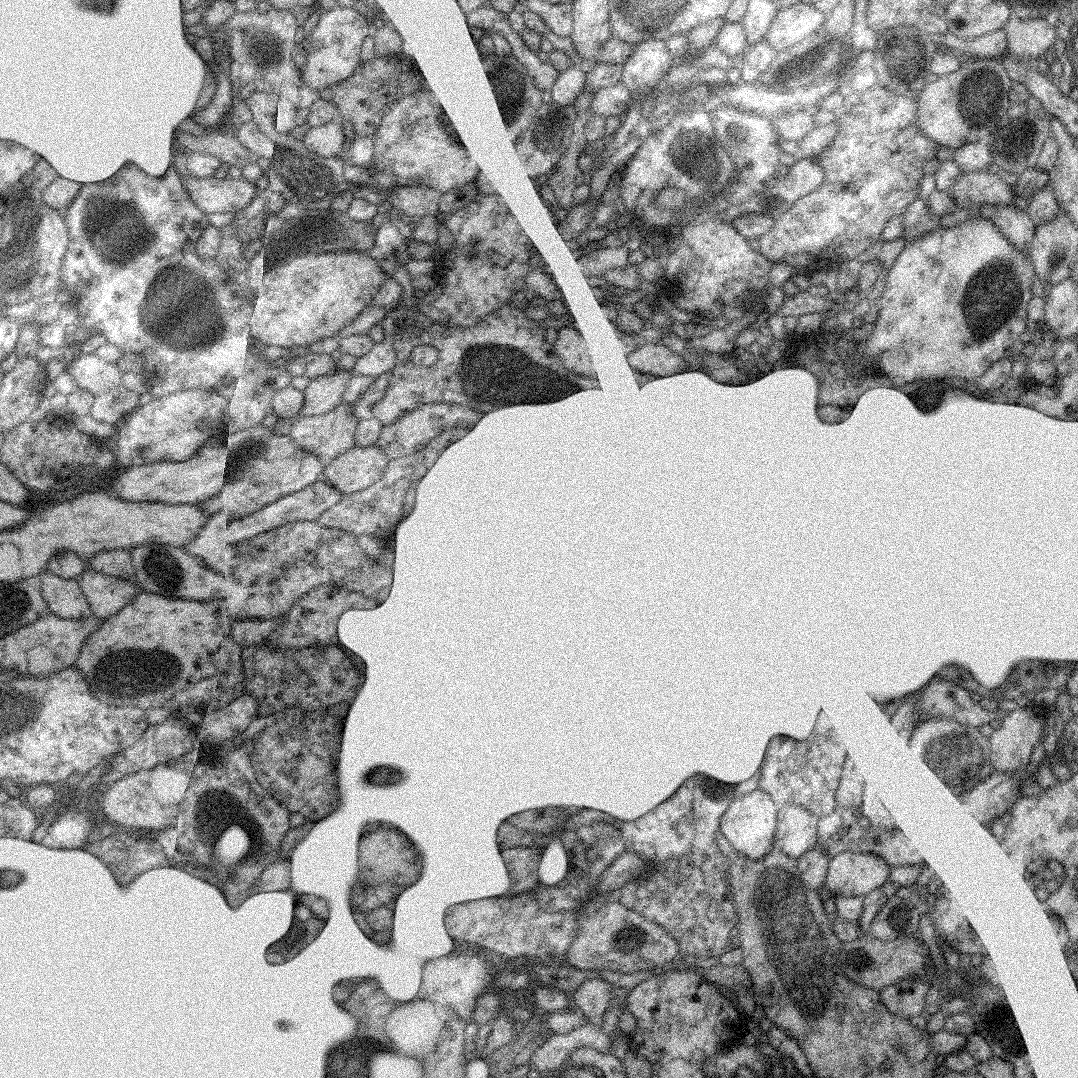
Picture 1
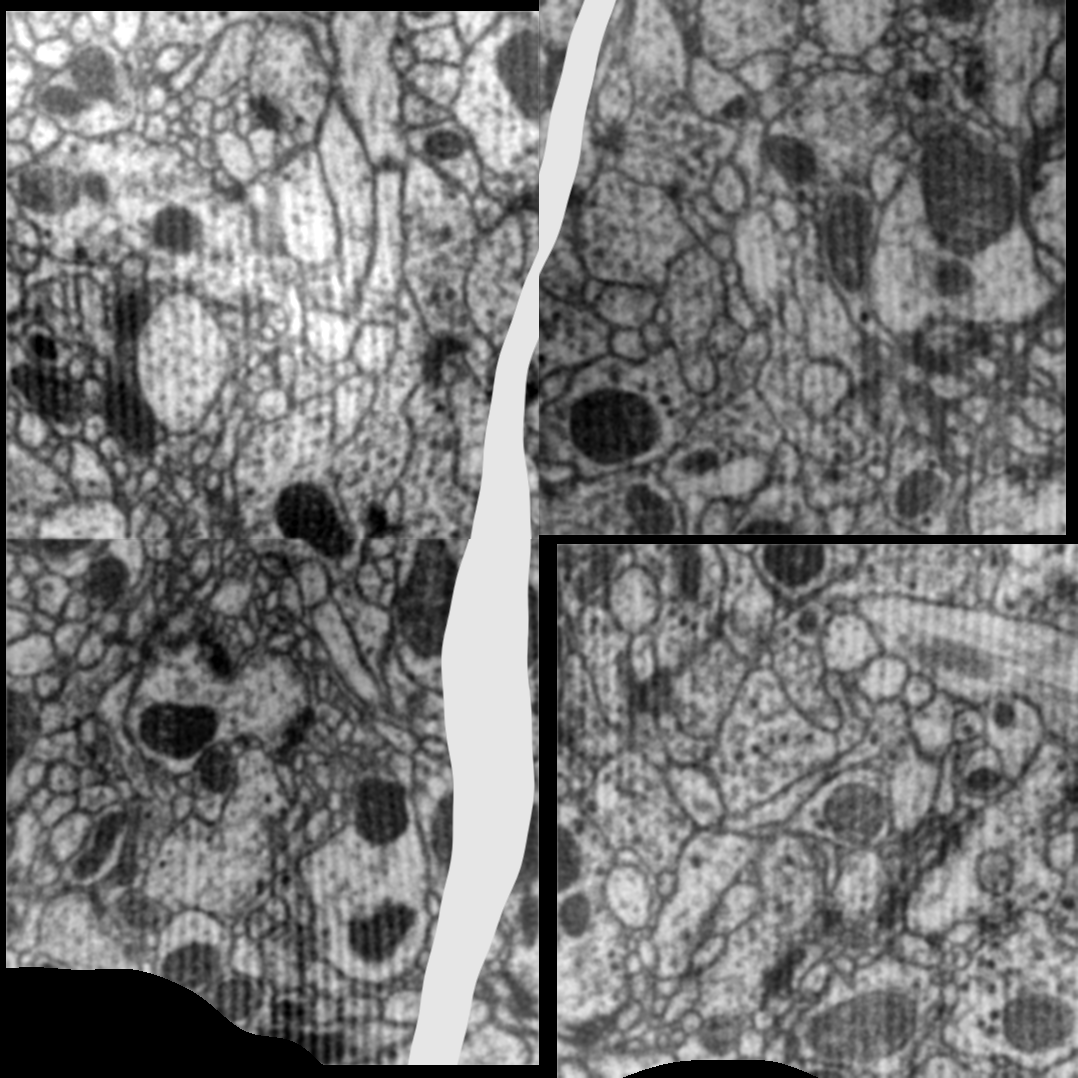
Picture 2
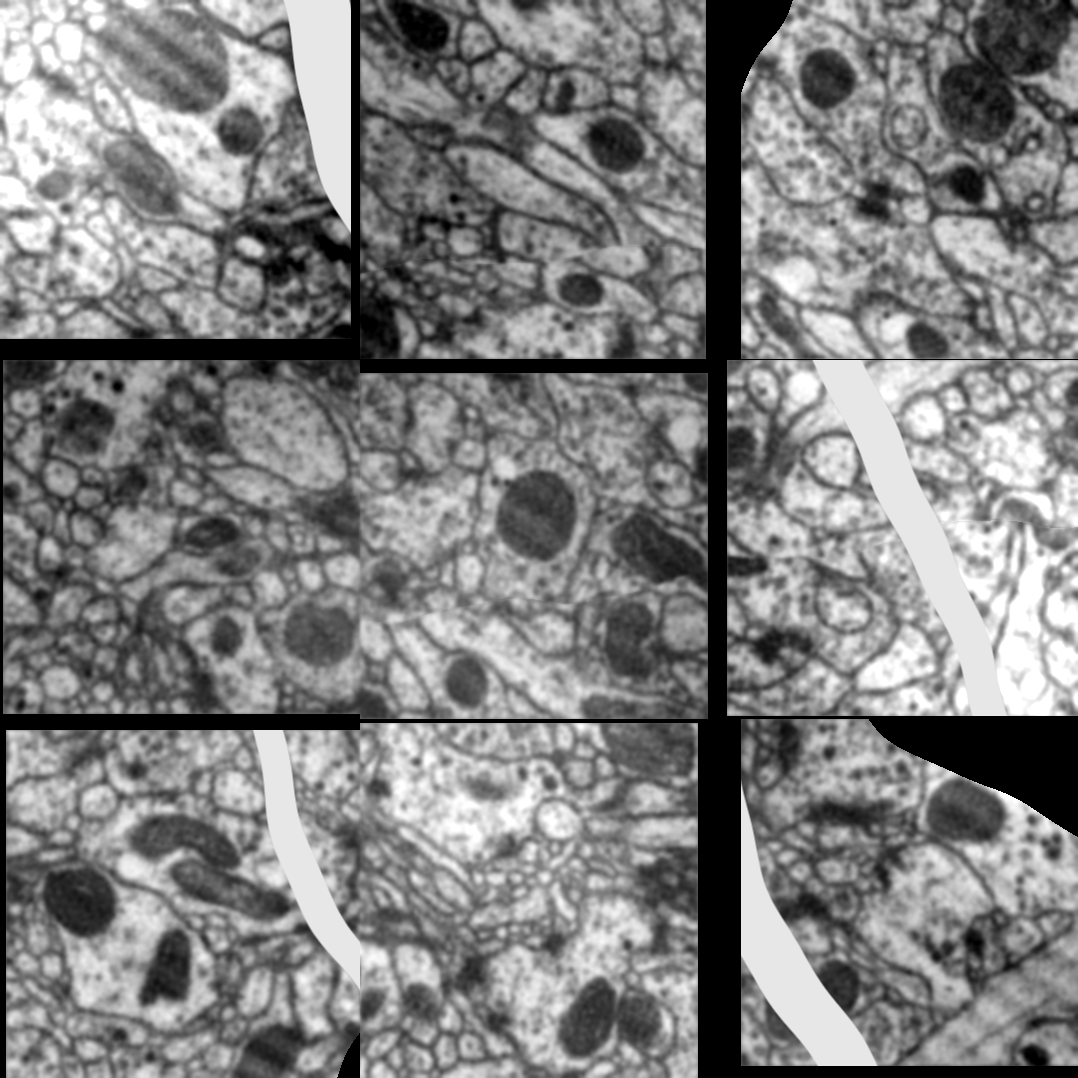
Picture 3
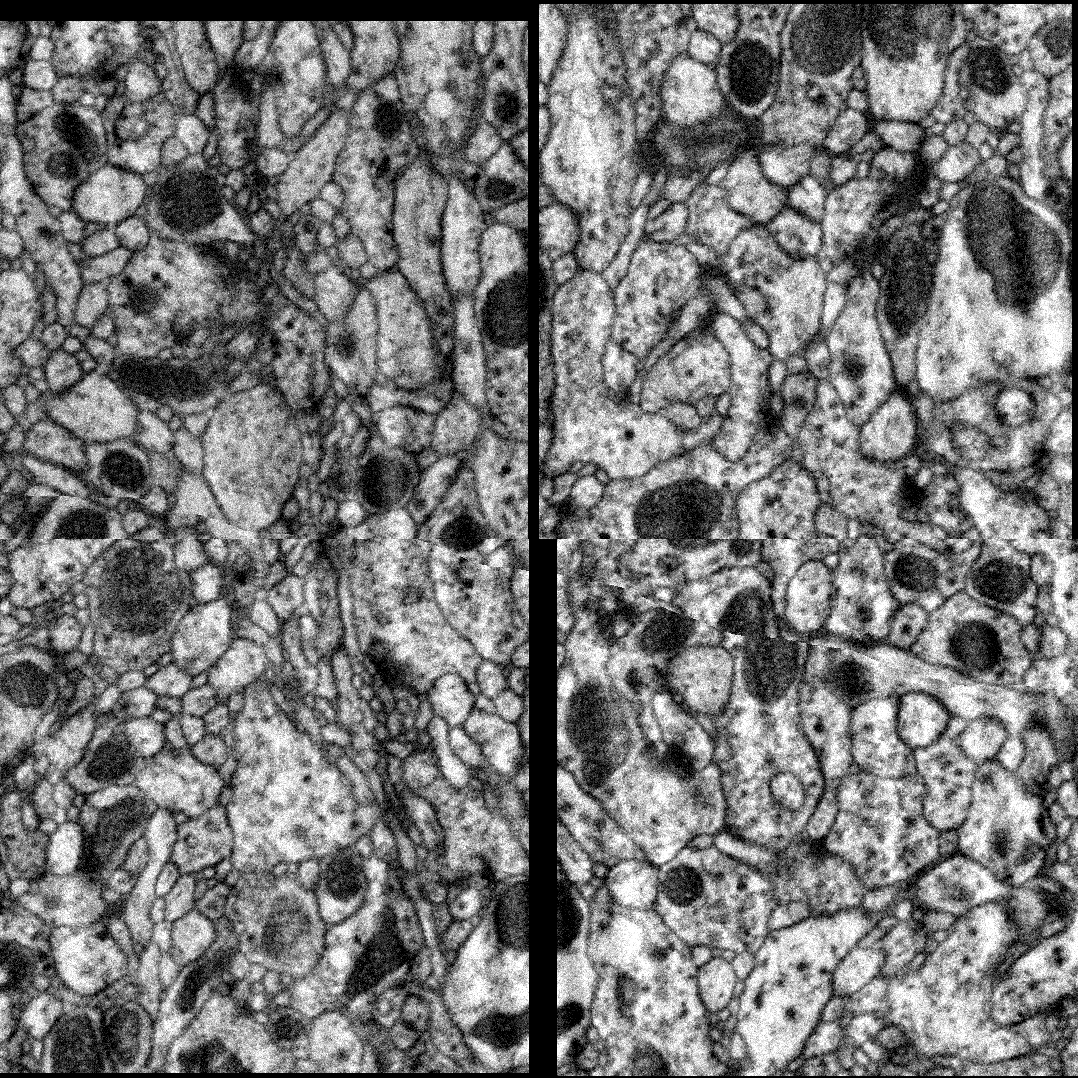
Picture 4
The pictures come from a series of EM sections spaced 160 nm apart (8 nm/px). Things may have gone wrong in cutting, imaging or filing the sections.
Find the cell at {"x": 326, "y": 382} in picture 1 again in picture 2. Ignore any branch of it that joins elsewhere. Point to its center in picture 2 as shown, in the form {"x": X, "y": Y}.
{"x": 295, "y": 314}

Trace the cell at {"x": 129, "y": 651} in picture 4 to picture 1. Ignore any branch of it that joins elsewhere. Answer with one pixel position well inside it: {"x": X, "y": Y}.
{"x": 362, "y": 100}

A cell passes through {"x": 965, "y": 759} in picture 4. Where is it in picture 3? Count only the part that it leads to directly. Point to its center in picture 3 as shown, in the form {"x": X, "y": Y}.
{"x": 934, "y": 457}

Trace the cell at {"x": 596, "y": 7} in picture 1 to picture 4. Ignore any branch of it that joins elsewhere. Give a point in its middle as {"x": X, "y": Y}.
{"x": 175, "y": 780}

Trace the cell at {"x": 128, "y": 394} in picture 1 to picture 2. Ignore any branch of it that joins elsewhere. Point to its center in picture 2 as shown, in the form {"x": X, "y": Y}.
{"x": 262, "y": 141}

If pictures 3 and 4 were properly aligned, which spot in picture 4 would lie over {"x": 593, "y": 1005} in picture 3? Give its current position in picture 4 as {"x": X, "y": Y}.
{"x": 320, "y": 837}

